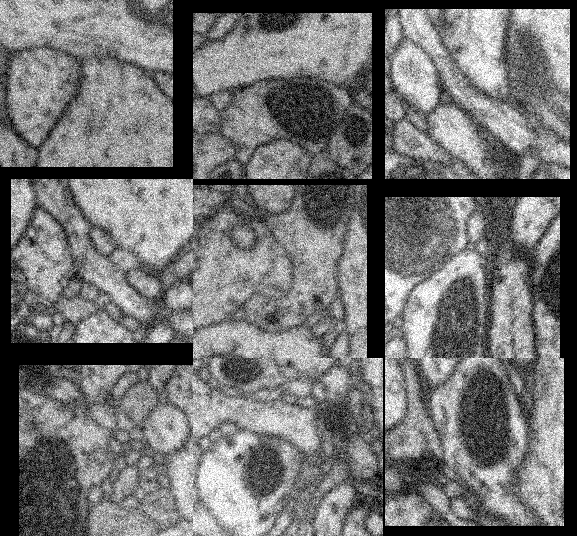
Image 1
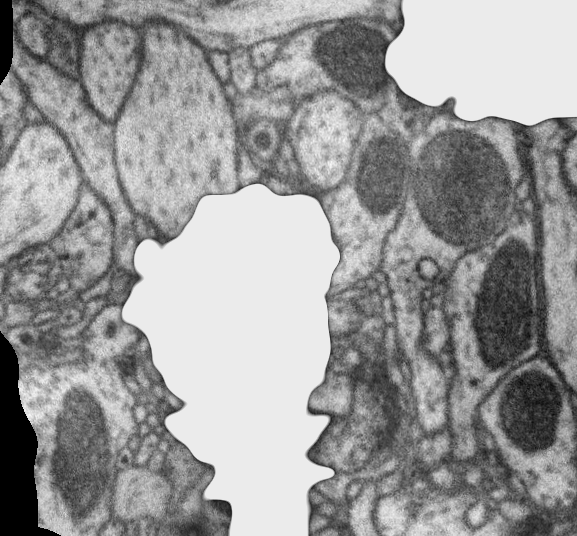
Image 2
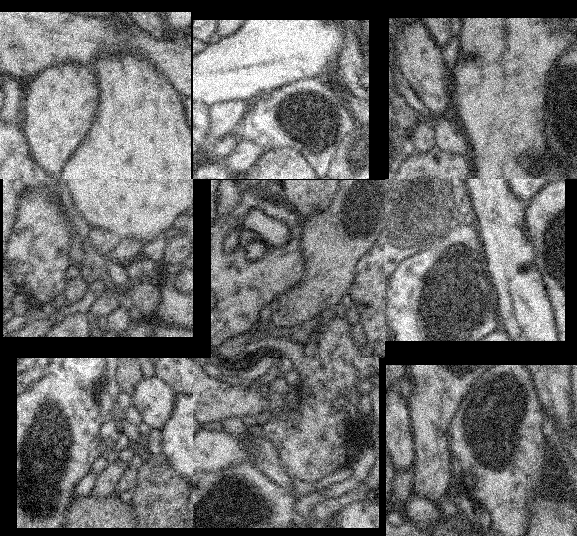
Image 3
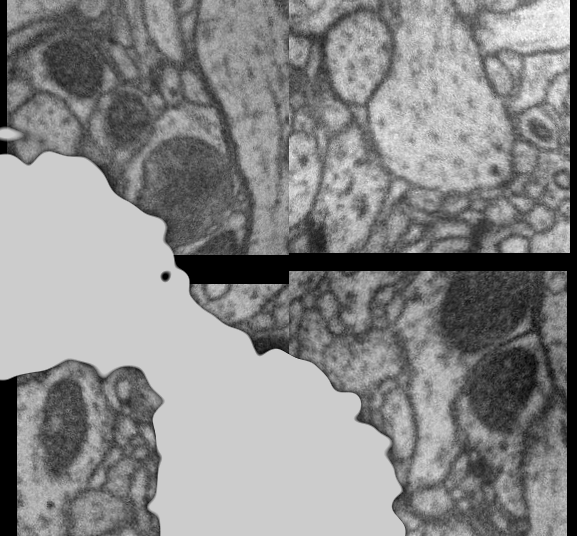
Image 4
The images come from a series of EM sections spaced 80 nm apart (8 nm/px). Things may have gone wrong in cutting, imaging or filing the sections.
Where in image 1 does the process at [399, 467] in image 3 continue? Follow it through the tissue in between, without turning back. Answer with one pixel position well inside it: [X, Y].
[411, 224]

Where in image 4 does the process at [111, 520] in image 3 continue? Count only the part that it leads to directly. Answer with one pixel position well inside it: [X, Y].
[96, 512]

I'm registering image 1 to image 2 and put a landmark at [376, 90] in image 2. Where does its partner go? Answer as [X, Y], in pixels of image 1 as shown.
[325, 138]

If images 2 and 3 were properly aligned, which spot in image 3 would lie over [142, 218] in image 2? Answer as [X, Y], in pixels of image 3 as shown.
[92, 231]

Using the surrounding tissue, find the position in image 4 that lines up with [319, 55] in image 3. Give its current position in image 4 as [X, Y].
[86, 2]

